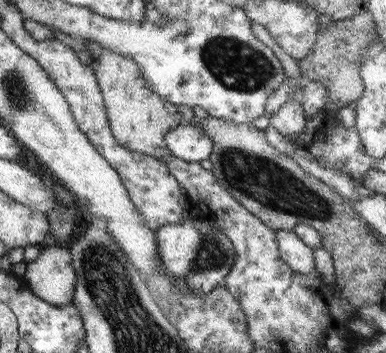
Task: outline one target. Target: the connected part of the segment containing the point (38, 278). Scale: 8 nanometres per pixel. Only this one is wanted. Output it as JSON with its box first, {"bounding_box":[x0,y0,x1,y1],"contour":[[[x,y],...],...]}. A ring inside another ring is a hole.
{"bounding_box":[22,243,77,306],"contour":[[[45,243],[38,248],[36,258],[27,263],[22,280],[37,298],[48,305],[67,306],[73,302],[77,281],[72,262],[72,253],[68,245]]]}

